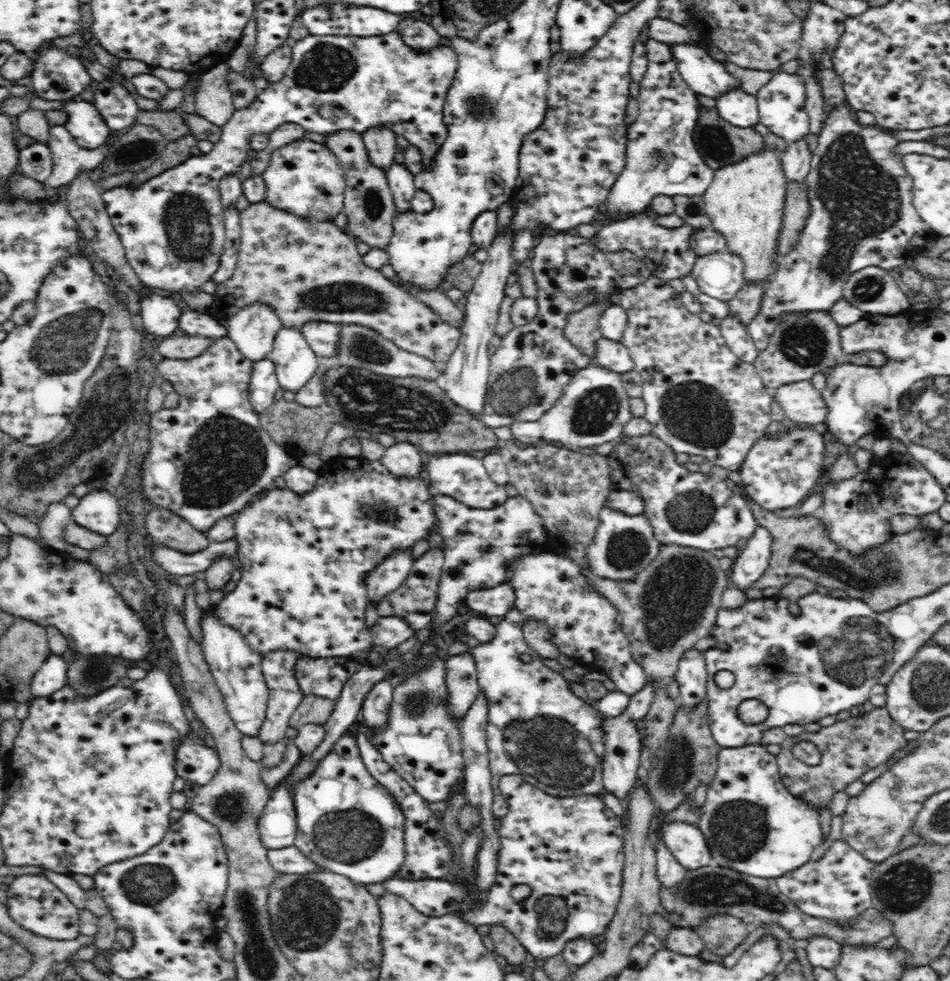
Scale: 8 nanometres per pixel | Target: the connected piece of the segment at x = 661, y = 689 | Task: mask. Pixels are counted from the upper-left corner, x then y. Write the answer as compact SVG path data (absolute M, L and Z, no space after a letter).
M659 546L658 556L644 570L636 573L631 581L624 583L616 580L598 579L598 575L594 574L590 568L581 568L582 574L588 577L597 588L600 588L600 593L608 601L613 604L613 607L620 612L625 630L628 637L630 649L633 655L633 660L644 668L649 680L657 681L655 686L657 689L654 693L652 704L646 718L648 743L654 749L654 759L660 758L661 744L665 741L668 728L672 724L674 712L678 706L677 700L670 699L666 693L666 688L670 686L670 680L675 678L680 660L687 651L694 648L695 644L711 634L712 626L714 626L719 616L719 610L722 606L722 597L724 592L729 588L728 575L723 573L719 568L718 559L711 551L696 552L697 548L680 547L680 546Z

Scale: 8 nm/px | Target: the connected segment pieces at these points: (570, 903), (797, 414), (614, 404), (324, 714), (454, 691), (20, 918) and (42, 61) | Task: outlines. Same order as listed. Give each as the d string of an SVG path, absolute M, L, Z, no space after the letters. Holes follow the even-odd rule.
M520 775L503 776L499 780L499 789L509 809L498 819L496 826L500 838L496 880L486 892L480 906L458 912L458 915L469 926L505 926L522 943L530 956L544 961L561 954L572 939L596 941L602 938L621 897L622 869L625 864L622 839L625 832L624 819L608 808L598 794L552 796L528 784ZM517 884L527 884L531 888L531 895L523 903L517 903L510 895L510 890Z
M811 381L786 384L773 390L772 395L786 419L796 424L823 424L827 418L827 403Z
M592 363L572 376L559 399L538 420L516 421L509 427L513 438L525 444L560 441L571 450L592 448L623 435L624 425L633 417L628 402L621 374Z
M314 694L304 695L300 707L292 715L290 726L297 730L306 724L324 726L328 722L334 706L334 700Z
M470 651L465 654L460 654L457 656L447 656L447 676L446 676L446 685L448 688L448 705L450 705L450 709L454 709L455 718L459 718L462 723L462 718L468 712L468 709L472 704L474 704L474 700L476 700L476 696L481 692L478 681L477 681L477 670L476 663L474 663L474 657Z
M20 875L8 886L8 915L23 929L38 936L56 940L76 939L79 934L79 908L70 899L42 875Z
M48 40L36 50L39 56L35 60L34 69L31 72L33 92L44 100L60 101L69 100L69 97L77 97L84 90L88 90L93 78L86 70L86 65L80 58L76 59L68 55L64 48L50 47L50 43L51 41Z

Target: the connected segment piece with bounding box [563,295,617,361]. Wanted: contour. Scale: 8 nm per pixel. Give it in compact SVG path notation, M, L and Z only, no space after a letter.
M617 295L605 297L597 301L598 306L591 304L583 309L572 312L564 326L563 335L567 337L576 348L581 349L584 354L588 354L594 361L596 352L596 342L602 338L599 329L600 315L610 305L614 304Z

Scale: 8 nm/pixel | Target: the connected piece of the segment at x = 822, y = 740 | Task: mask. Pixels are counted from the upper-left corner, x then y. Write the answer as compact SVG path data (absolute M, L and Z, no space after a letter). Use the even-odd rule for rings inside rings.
M882 707L864 712L856 718L850 717L842 722L837 721L833 726L820 728L818 732L787 736L784 742L779 744L781 751L775 756L780 778L796 797L811 801L818 809L822 808L830 804L830 799L836 792L844 790L862 774L886 763L890 757L896 755L896 752L904 750L908 744L908 740L904 739L905 732L903 726L900 726L899 722L894 723L891 713ZM802 741L810 741L820 749L820 764L808 766L794 756L792 746Z

